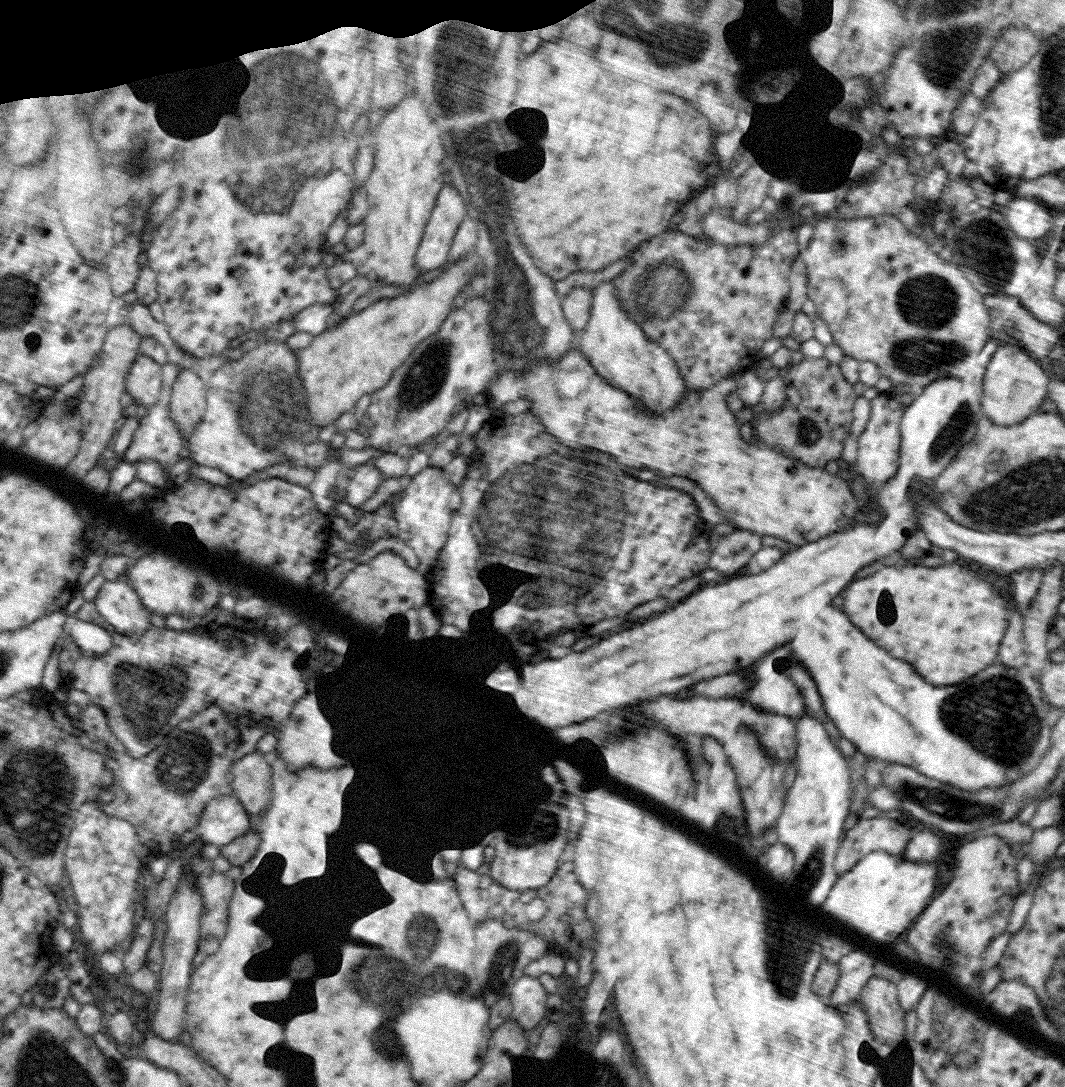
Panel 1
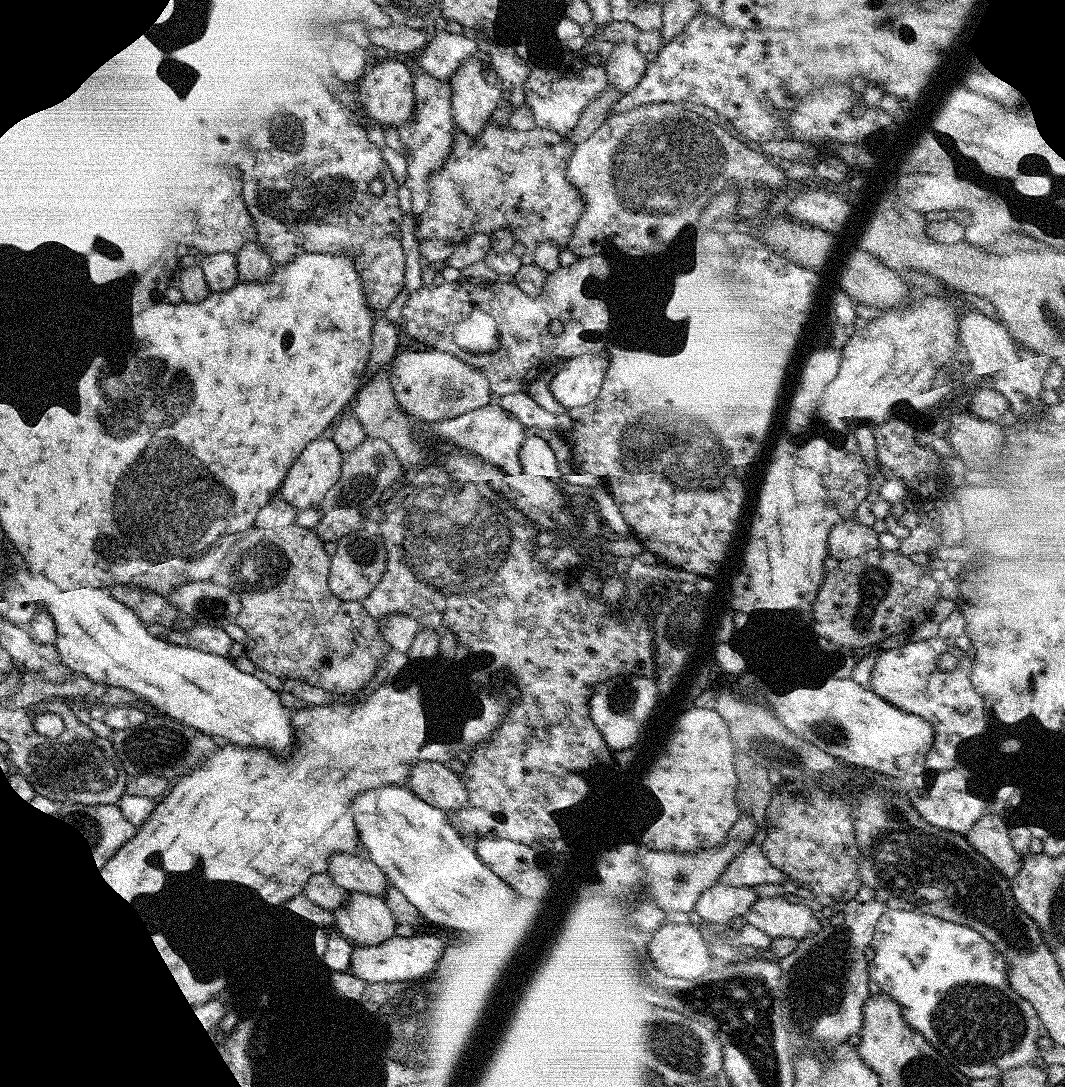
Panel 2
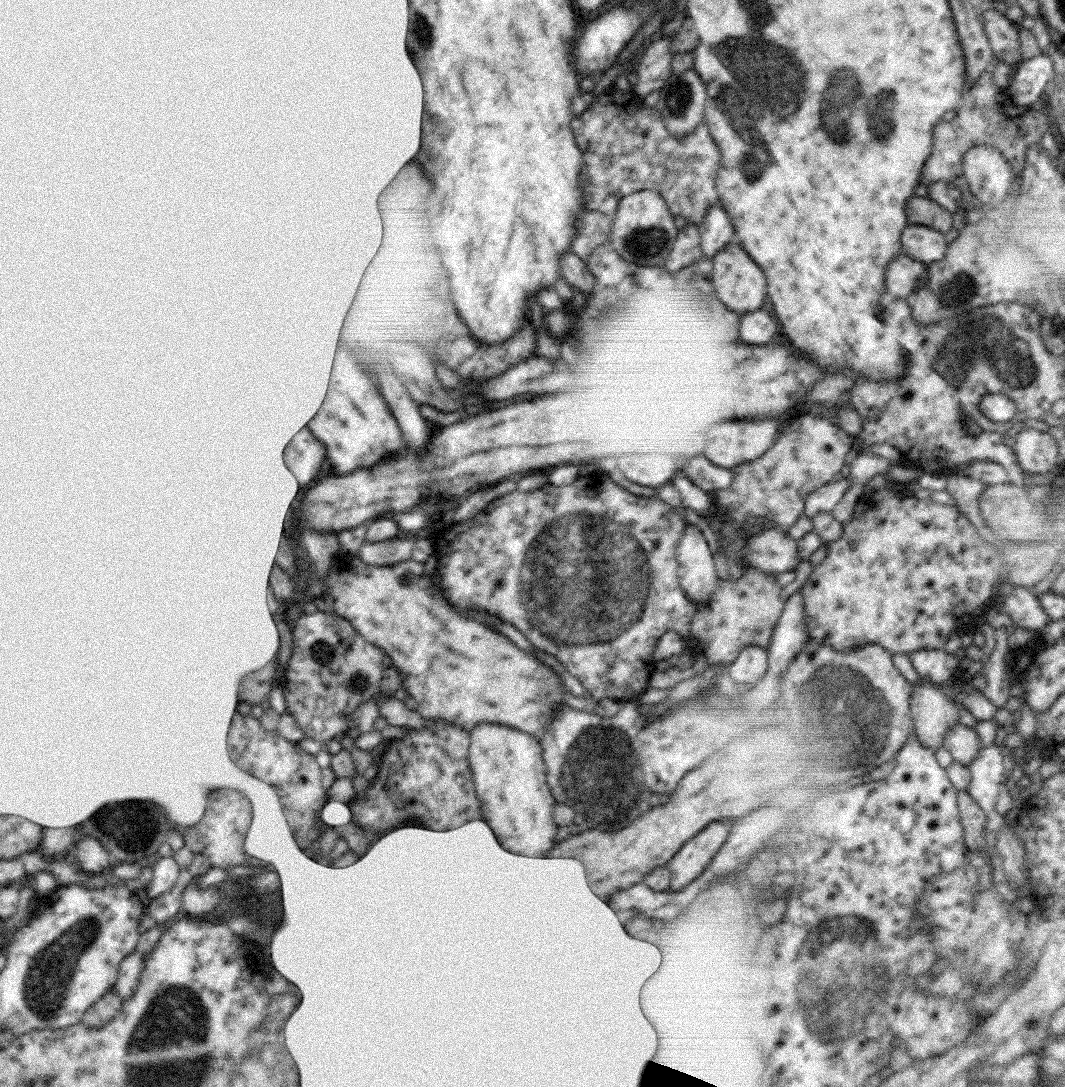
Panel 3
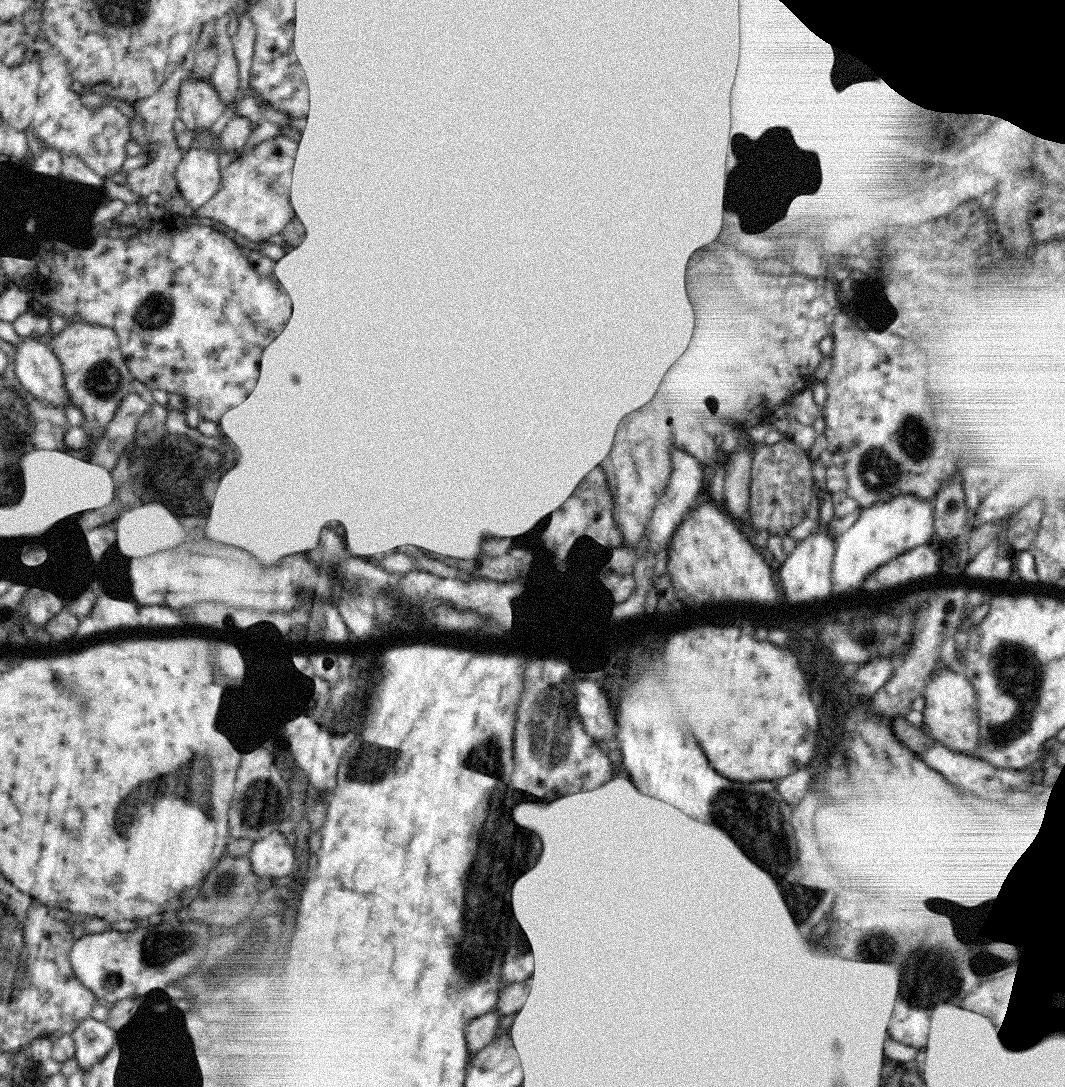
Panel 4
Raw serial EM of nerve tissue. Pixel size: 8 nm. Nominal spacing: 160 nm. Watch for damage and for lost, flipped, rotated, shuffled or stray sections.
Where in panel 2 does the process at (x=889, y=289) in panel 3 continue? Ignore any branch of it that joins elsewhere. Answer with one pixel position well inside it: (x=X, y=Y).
(x=252, y=266)

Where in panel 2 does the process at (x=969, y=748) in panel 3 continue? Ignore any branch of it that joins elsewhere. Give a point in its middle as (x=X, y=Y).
(x=622, y=67)

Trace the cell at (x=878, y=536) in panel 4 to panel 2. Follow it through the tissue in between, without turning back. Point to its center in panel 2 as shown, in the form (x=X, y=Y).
(x=839, y=717)

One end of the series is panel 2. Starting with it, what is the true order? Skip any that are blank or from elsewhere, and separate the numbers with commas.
2, 3, 1, 4

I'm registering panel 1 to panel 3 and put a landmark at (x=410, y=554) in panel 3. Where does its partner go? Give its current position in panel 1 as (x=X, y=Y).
(x=730, y=540)

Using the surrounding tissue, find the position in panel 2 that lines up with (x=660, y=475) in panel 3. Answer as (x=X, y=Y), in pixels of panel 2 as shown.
(x=534, y=434)

